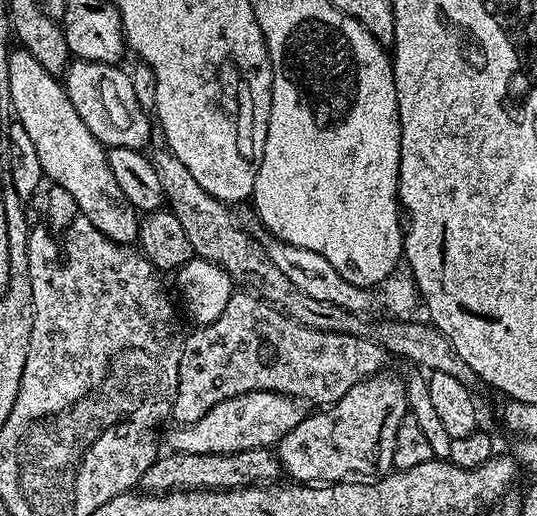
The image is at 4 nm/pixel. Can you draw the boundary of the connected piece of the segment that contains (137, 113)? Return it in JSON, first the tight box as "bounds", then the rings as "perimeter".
{"bounds":[64,59,152,150],"perimeter":[[[89,59],[69,62],[64,84],[71,104],[85,122],[90,133],[105,148],[134,148],[143,150],[152,135],[152,123],[137,95],[131,74],[115,63],[91,63]]]}

